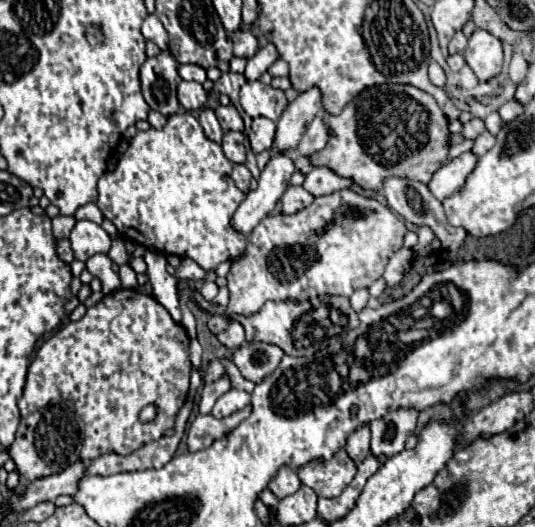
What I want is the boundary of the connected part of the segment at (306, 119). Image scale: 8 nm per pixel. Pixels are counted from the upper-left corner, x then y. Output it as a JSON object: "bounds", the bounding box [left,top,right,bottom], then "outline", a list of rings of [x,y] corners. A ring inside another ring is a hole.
{"bounds":[274,86,322,152],"outline":[[[318,86],[308,88],[306,92],[300,92],[282,112],[278,126],[276,126],[276,140],[274,150],[278,152],[290,152],[298,146],[300,136],[304,134],[306,126],[312,122],[312,118],[322,110],[322,94]]]}

